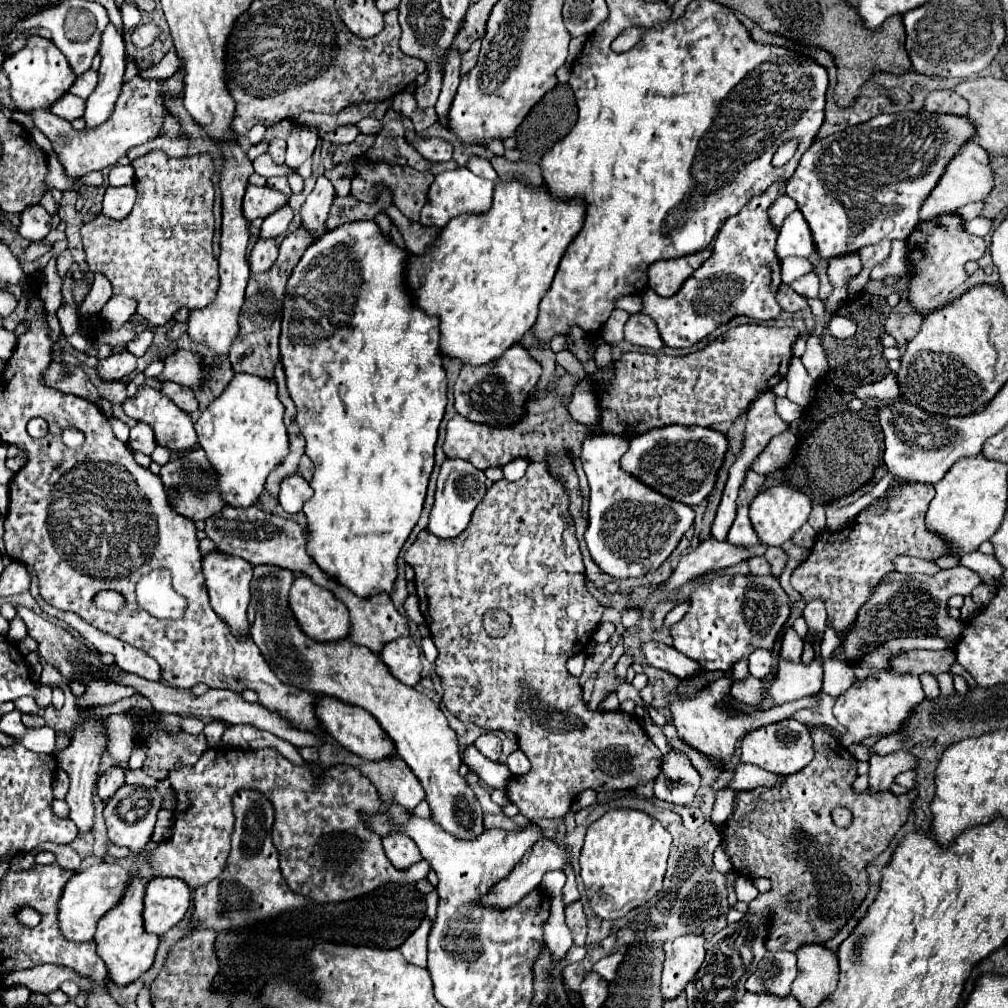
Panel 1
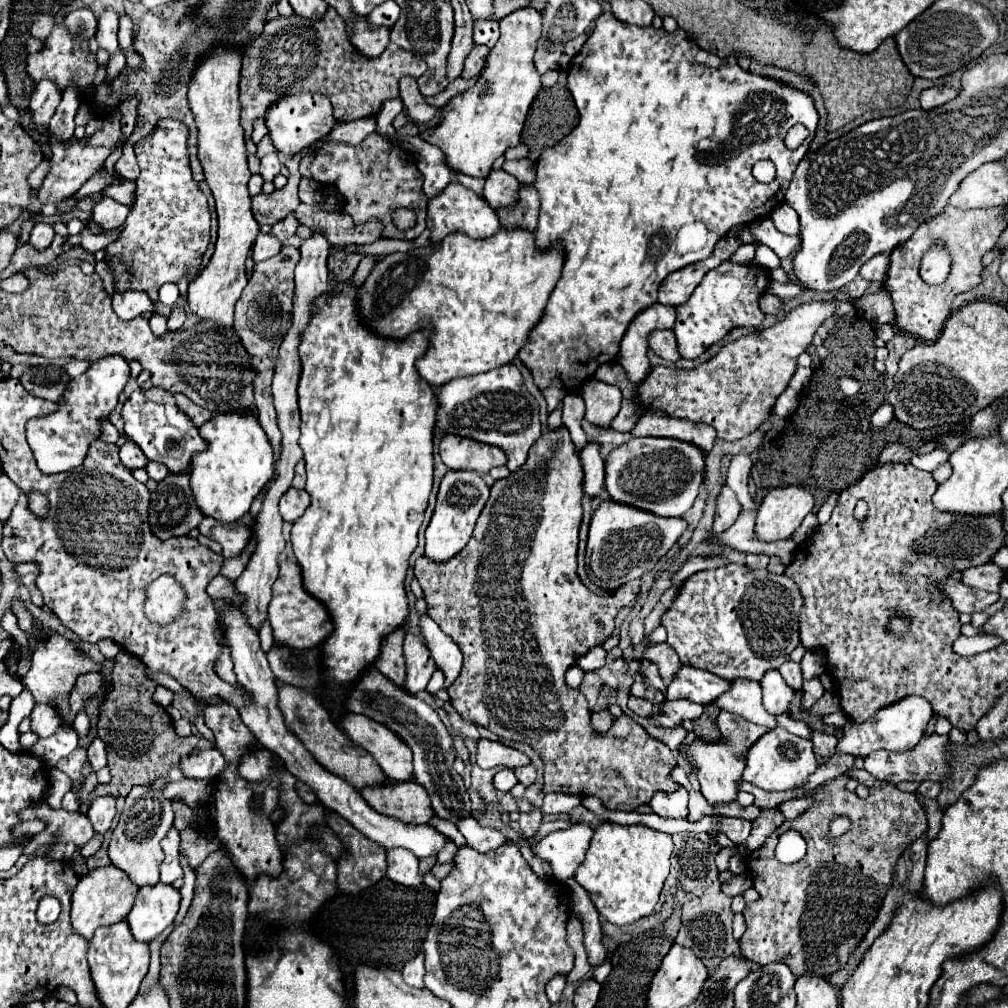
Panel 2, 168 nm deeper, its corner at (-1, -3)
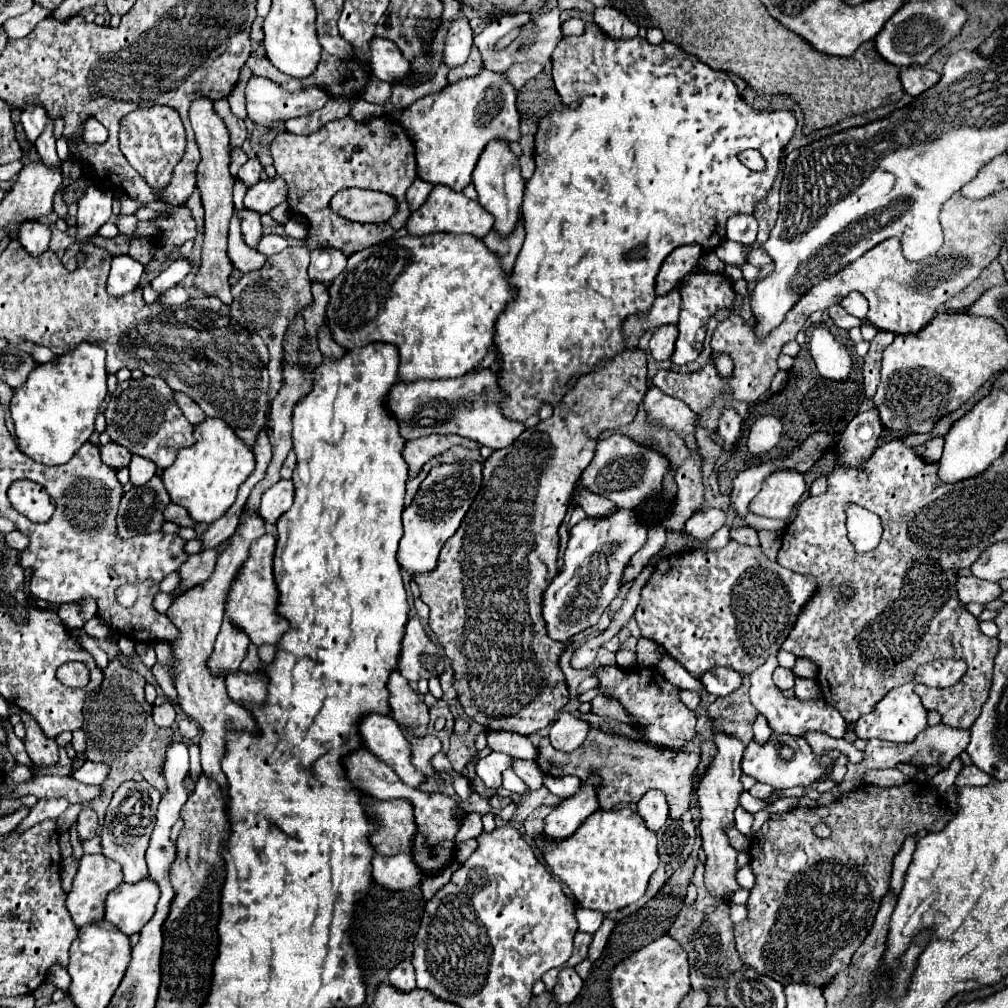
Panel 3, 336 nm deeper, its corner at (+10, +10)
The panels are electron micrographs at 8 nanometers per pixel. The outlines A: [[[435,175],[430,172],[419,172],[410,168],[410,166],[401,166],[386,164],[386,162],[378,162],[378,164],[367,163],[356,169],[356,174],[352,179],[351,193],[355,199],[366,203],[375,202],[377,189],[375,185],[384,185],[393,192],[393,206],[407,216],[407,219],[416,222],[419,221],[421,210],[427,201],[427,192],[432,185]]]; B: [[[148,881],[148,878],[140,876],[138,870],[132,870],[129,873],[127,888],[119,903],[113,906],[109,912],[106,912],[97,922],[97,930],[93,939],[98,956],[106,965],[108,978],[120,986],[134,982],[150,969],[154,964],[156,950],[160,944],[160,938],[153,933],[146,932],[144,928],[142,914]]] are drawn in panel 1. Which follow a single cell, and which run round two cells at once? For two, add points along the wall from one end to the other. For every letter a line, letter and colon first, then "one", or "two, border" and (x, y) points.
A: one
B: one

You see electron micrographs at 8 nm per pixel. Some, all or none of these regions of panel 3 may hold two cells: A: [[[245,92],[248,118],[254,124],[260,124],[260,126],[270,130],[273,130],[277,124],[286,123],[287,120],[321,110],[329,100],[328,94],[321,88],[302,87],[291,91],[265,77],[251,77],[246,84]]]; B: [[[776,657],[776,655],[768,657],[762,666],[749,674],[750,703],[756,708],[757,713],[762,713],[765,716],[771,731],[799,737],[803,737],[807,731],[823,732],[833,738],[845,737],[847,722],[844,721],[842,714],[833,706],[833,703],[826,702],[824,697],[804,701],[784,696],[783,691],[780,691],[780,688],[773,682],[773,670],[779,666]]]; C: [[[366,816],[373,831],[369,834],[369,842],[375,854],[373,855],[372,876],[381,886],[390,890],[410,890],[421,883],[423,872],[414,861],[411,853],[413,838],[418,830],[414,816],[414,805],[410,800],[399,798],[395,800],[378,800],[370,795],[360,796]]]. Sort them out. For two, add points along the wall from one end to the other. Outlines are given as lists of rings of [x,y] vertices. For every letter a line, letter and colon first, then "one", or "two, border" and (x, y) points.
A: one
B: one
C: two, border (410, 852), (397, 850), (391, 854), (375, 853)

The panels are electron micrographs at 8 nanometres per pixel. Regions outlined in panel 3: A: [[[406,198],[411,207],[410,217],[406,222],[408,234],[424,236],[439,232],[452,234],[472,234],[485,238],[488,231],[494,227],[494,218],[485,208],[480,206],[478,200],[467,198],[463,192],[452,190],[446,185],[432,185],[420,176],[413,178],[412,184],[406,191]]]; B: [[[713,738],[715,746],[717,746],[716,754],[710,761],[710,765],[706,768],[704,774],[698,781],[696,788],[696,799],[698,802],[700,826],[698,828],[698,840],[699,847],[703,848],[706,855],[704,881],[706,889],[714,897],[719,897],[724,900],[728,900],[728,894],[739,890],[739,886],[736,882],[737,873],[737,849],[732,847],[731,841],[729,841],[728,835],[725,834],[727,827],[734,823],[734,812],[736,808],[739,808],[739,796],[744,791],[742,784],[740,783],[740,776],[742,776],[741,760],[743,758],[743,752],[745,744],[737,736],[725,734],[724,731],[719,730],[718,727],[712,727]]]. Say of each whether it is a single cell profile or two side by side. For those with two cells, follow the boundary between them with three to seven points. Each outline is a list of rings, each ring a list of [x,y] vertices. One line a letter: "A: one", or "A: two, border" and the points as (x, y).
A: two, border (434, 185), (425, 200), (416, 209), (411, 211)
B: one

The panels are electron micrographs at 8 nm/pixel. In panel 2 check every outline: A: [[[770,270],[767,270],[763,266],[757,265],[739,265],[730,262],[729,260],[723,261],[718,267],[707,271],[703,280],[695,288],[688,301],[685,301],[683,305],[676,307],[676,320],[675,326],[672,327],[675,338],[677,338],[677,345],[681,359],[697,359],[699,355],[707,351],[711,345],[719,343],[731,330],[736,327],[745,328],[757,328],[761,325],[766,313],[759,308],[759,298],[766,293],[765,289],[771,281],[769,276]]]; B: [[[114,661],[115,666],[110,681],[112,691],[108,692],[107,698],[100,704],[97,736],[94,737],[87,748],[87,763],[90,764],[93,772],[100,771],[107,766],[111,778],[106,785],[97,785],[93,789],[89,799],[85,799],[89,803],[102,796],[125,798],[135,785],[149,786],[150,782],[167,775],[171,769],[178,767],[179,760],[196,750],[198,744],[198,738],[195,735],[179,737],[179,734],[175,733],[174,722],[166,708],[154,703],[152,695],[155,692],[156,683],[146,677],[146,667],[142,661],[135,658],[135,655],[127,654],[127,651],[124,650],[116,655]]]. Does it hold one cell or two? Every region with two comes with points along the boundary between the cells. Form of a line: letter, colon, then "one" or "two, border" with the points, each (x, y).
A: one
B: two, border (97, 736), (106, 746), (107, 765)

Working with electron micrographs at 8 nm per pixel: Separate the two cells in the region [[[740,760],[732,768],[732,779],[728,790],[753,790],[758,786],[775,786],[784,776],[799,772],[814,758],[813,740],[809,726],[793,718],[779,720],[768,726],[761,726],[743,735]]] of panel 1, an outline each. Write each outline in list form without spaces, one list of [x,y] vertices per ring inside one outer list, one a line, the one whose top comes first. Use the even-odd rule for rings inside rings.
[[[793,718],[779,720],[768,726],[761,726],[743,735],[740,760],[744,763],[759,766],[767,772],[784,777],[799,772],[814,758],[813,740],[809,726]]]
[[[739,761],[732,768],[732,779],[726,786],[728,790],[753,790],[758,786],[775,786],[782,782],[783,777],[760,769],[759,766]]]

